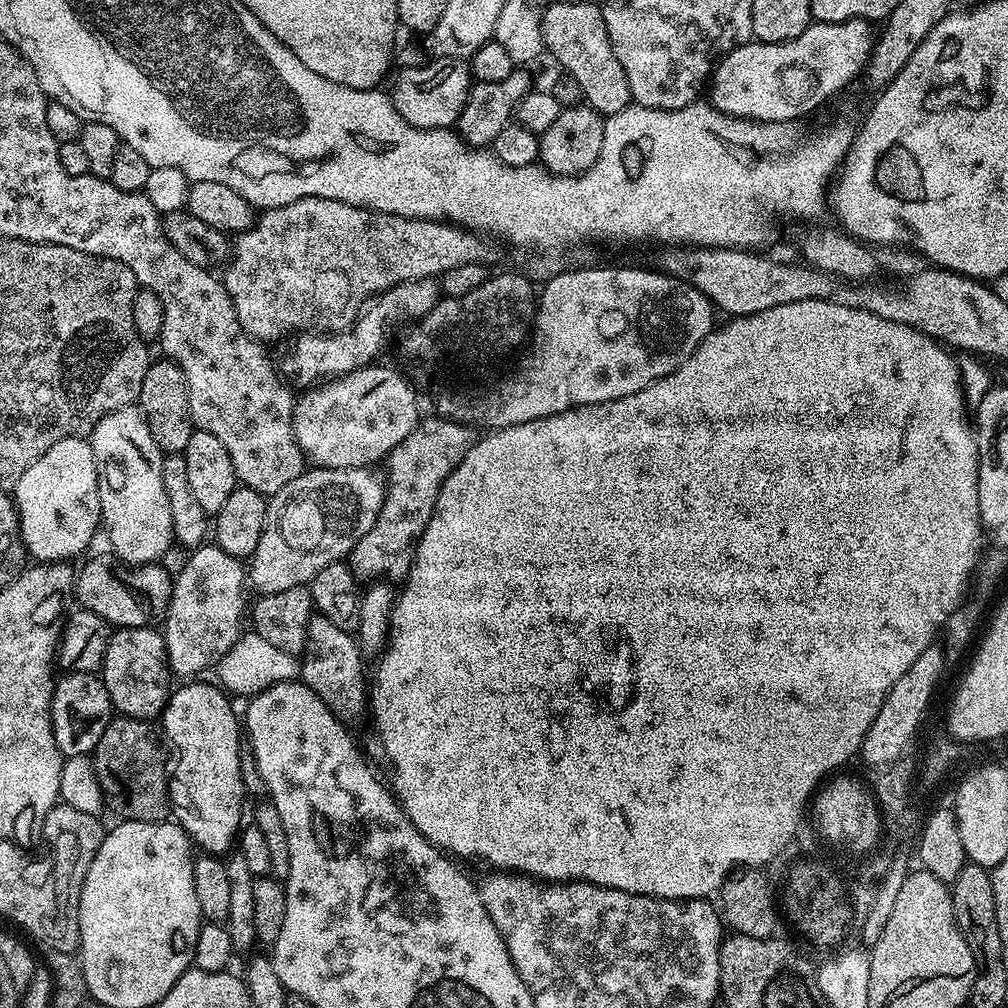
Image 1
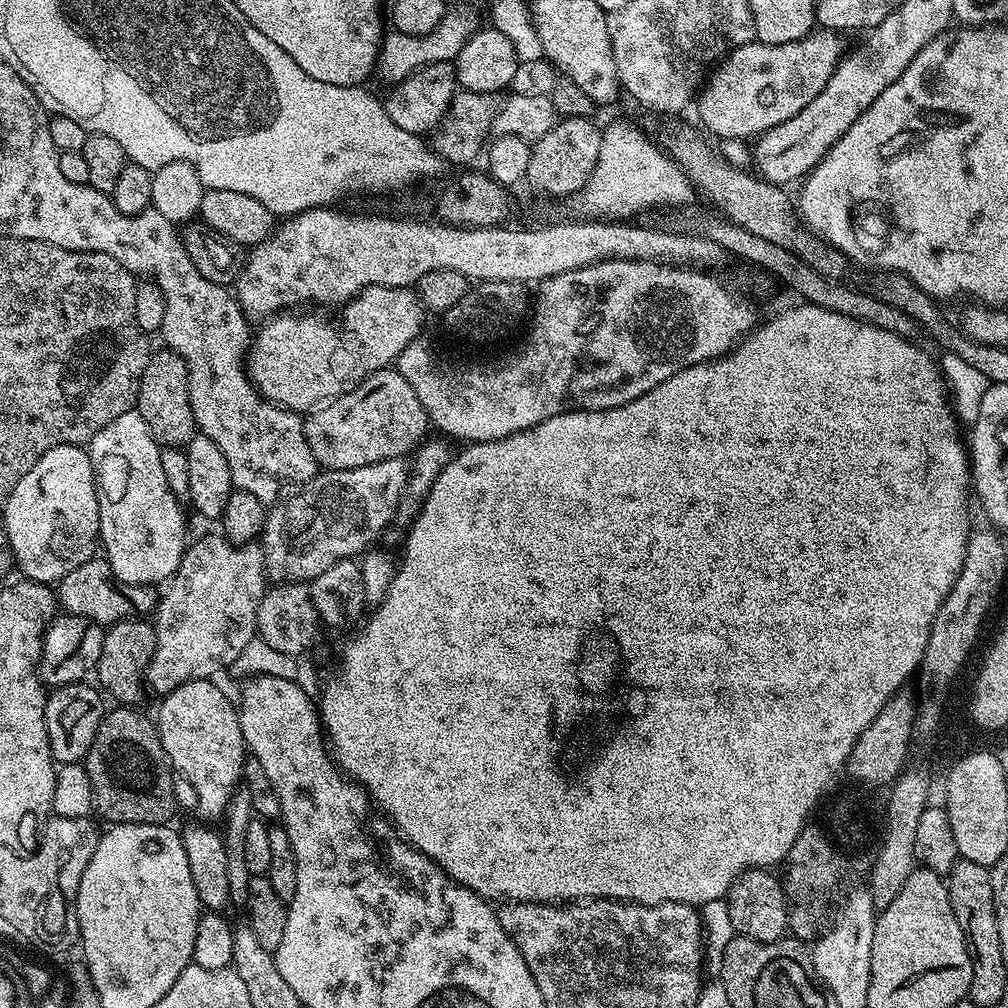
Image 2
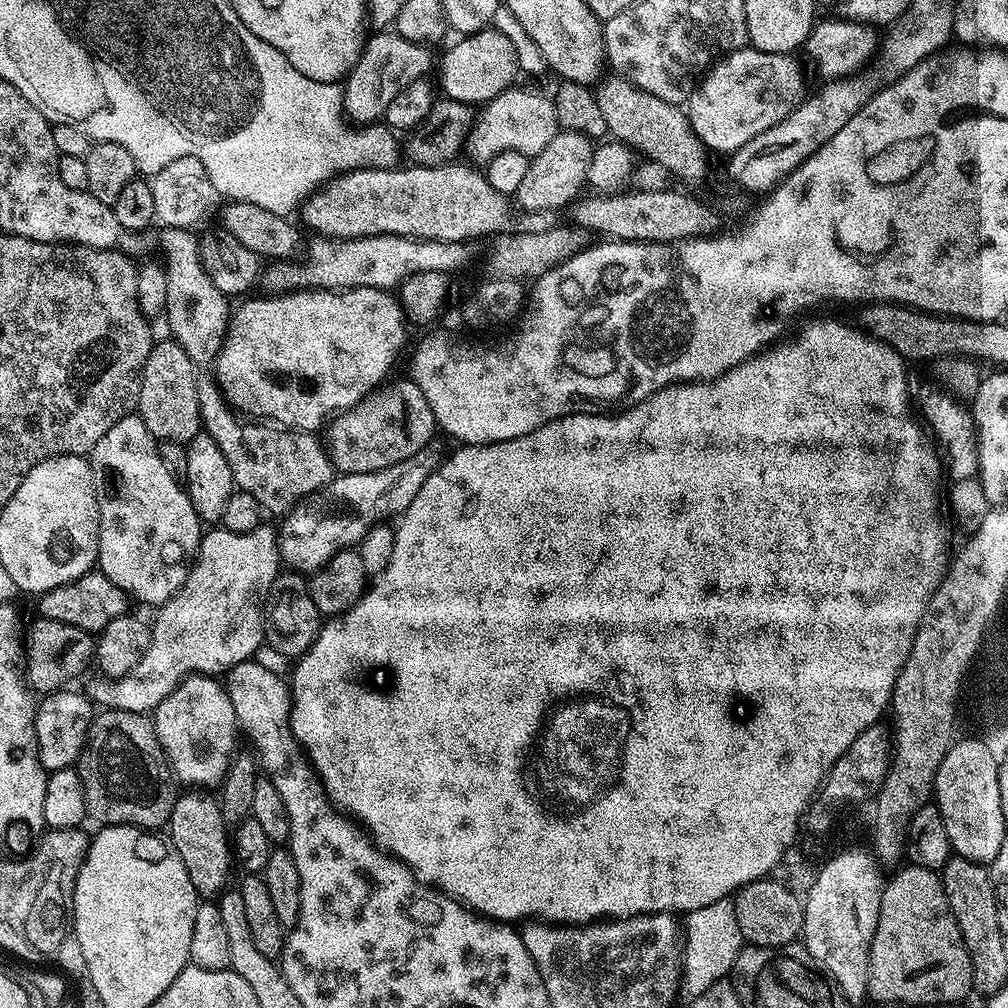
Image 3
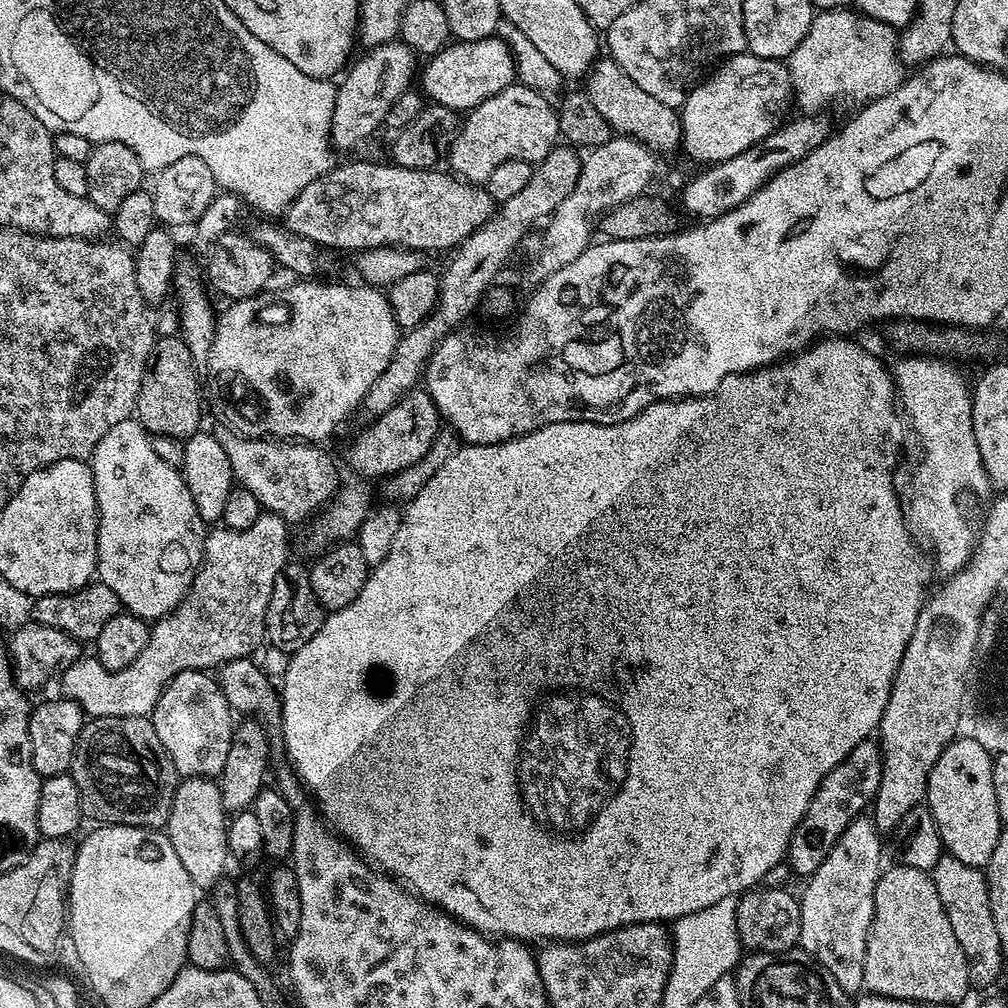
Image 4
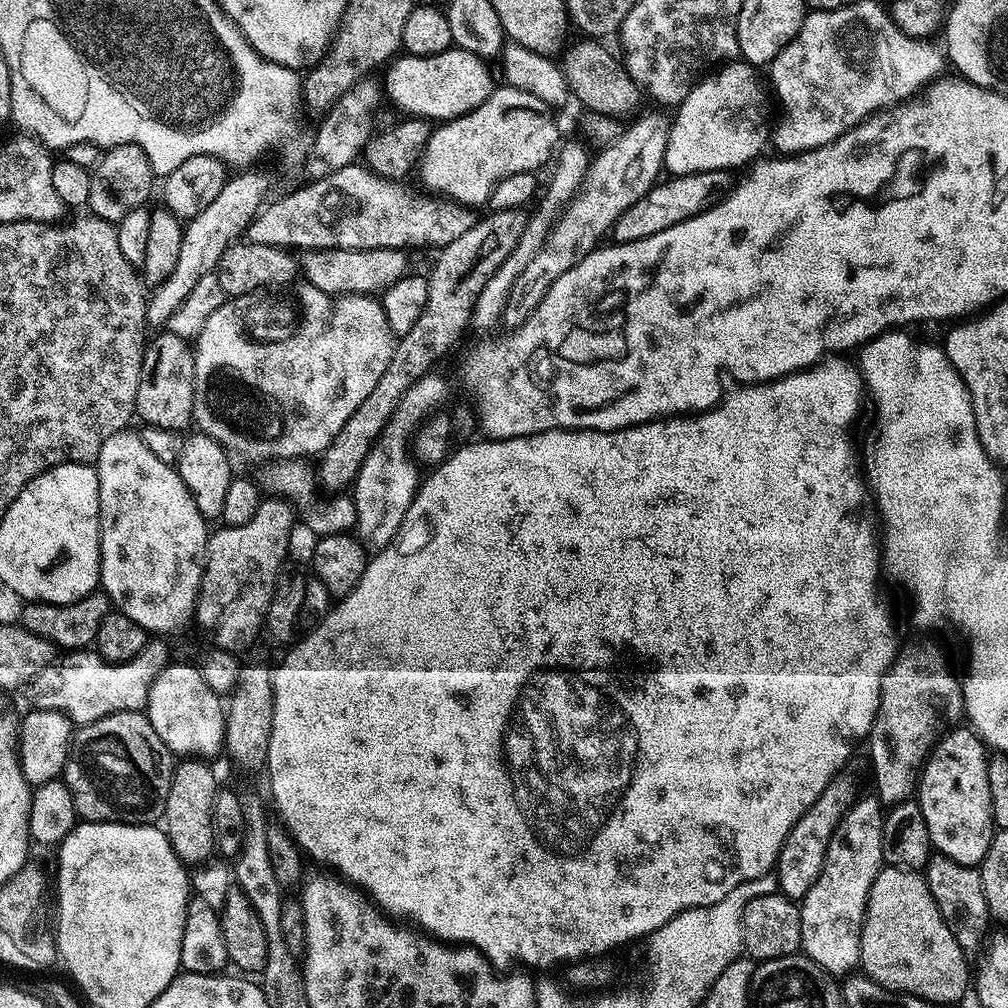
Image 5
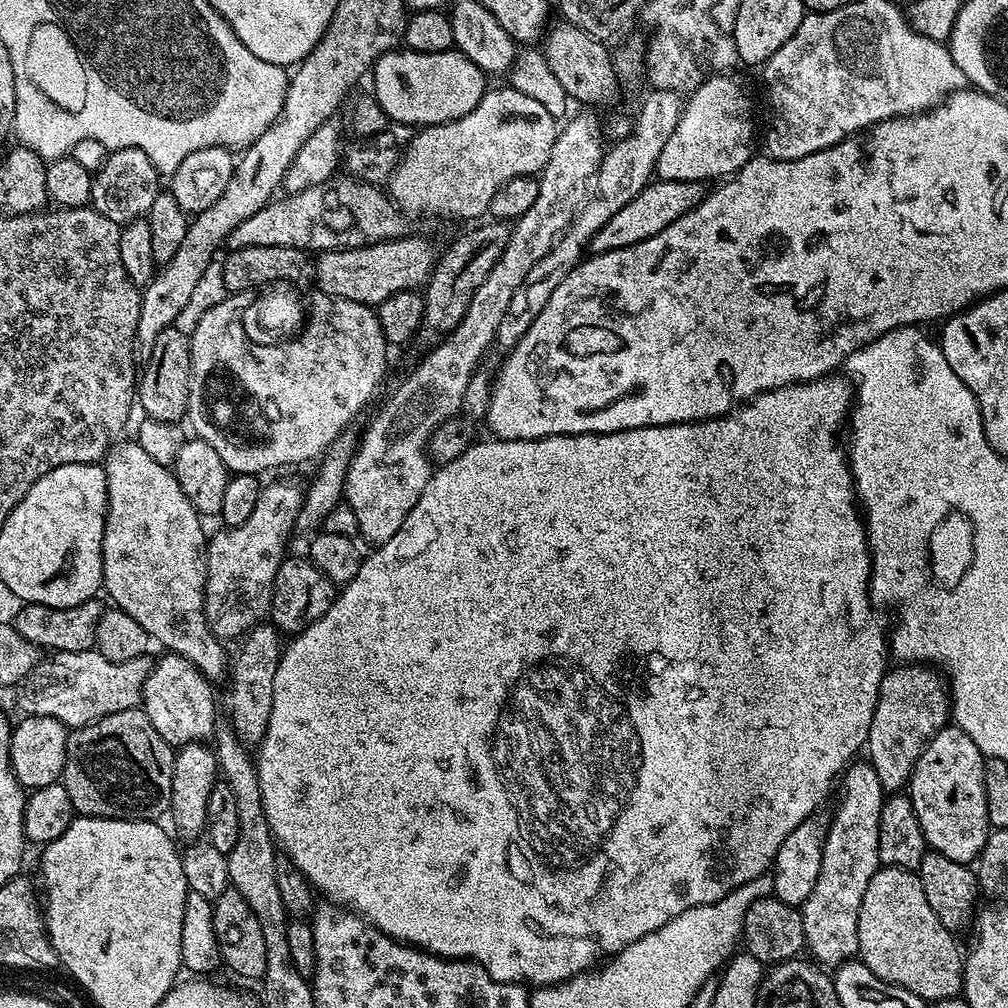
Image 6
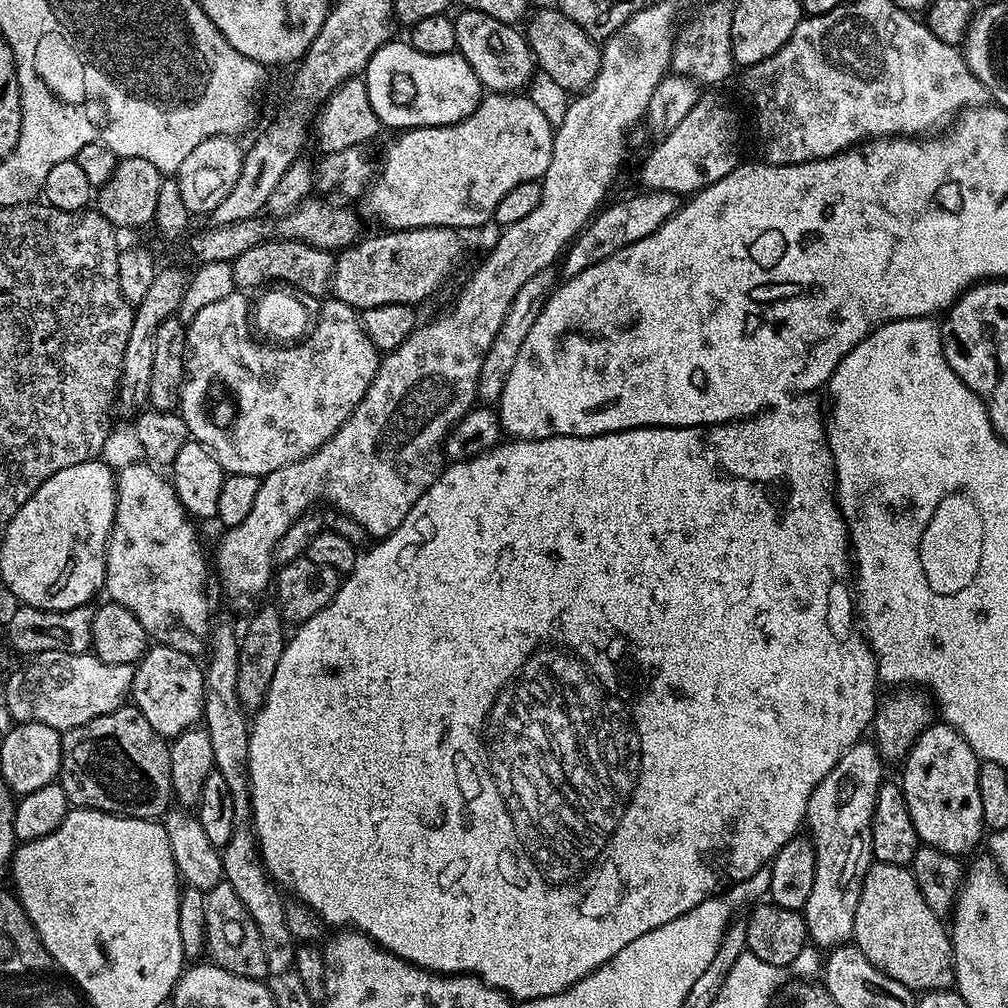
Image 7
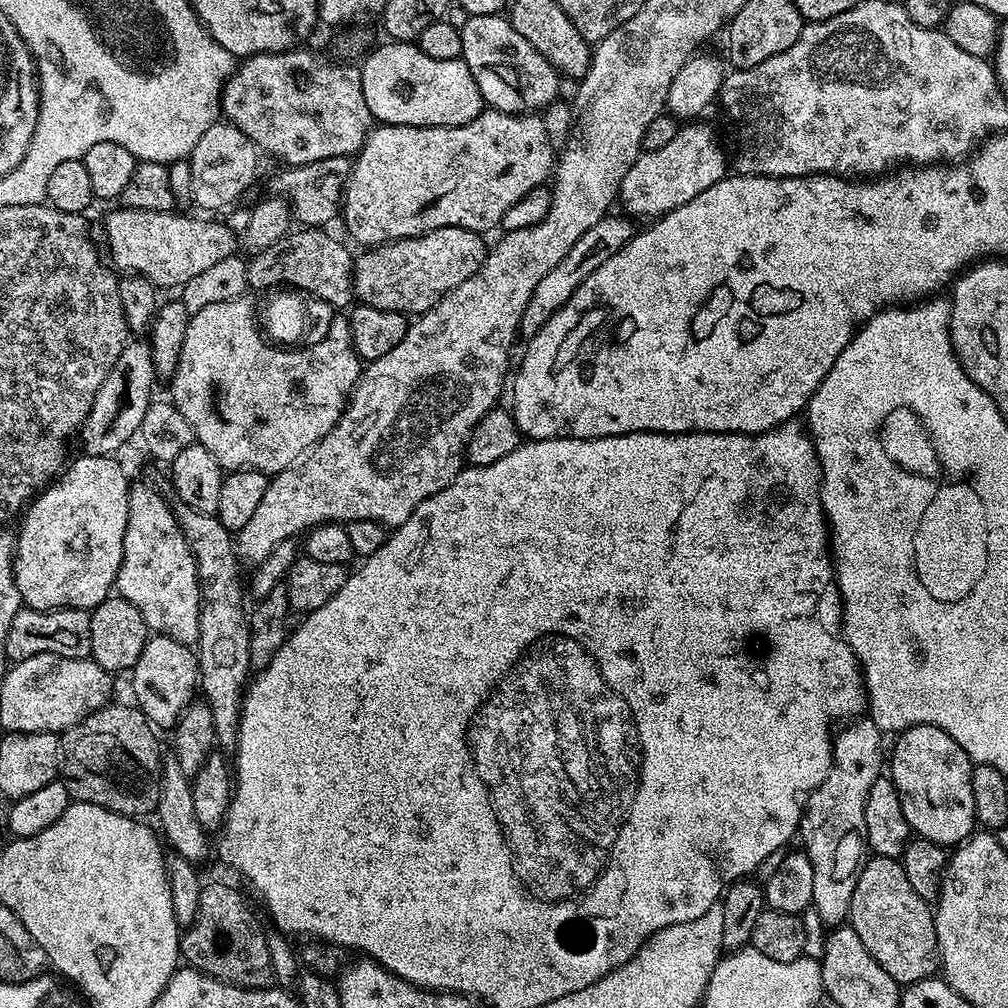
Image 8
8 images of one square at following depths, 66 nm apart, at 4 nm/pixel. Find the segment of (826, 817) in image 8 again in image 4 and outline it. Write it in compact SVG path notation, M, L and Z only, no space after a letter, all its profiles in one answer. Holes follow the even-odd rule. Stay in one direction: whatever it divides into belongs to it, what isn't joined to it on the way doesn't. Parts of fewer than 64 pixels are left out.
M857 818L846 826L846 830L838 838L838 842L826 854L826 862L818 866L816 873L807 877L804 896L800 902L800 942L799 947L815 958L817 964L824 969L831 979L842 986L849 994L856 994L864 988L864 967L866 966L866 942L870 934L870 926L874 918L874 890L880 881L882 863L880 864L881 833L871 819Z

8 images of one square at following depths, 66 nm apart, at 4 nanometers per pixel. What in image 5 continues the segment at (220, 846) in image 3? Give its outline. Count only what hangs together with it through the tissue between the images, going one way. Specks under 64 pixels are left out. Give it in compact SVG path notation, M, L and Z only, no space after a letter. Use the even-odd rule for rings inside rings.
M200 758L181 759L172 773L170 794L166 794L162 830L168 835L176 857L188 866L200 866L211 861L216 846L216 827L212 824L212 819L218 783L216 784L216 776L208 764L211 763Z

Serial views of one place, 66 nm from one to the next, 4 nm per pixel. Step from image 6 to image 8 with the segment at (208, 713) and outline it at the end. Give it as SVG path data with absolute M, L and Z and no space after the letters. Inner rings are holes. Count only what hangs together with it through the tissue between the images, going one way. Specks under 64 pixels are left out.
M152 634L149 635L138 662L130 670L131 676L133 696L131 699L135 707L140 709L149 724L157 729L168 730L175 725L185 706L191 704L197 695L200 667L196 661L196 653L189 645L174 642L174 638L169 636Z

